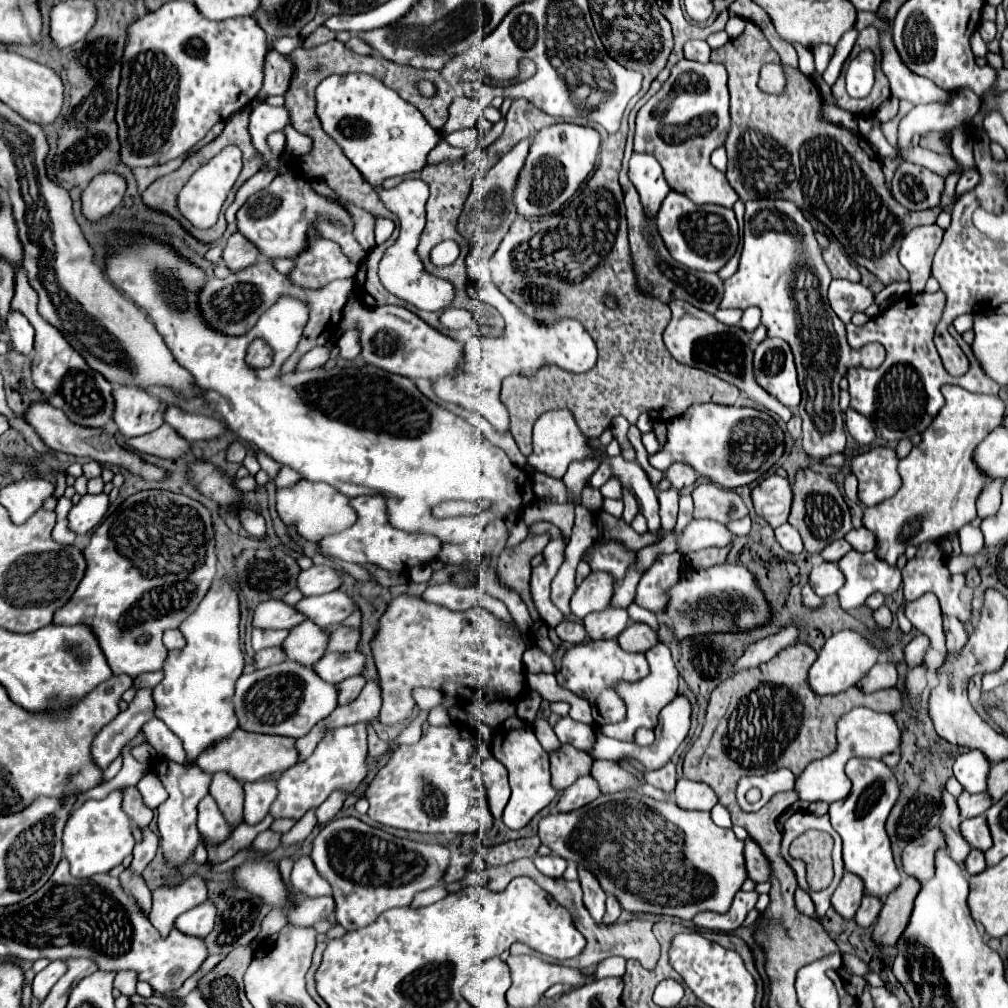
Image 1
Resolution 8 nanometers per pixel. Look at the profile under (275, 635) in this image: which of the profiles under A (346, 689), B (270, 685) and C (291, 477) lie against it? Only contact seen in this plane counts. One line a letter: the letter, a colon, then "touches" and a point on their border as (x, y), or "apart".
A: apart
B: apart
C: apart

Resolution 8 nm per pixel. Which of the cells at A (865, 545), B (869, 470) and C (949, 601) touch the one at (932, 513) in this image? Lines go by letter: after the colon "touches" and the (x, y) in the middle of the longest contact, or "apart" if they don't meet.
A: touches (873, 534)
B: touches (894, 492)
C: touches (927, 541)

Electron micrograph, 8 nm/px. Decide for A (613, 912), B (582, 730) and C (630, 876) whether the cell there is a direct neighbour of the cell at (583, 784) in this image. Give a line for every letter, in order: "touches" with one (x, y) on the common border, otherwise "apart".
A: apart
B: apart
C: touches (577, 808)

